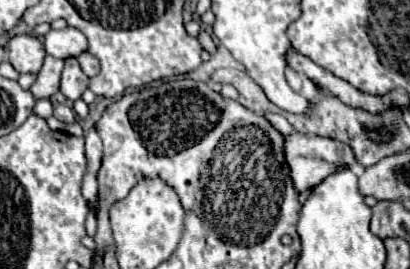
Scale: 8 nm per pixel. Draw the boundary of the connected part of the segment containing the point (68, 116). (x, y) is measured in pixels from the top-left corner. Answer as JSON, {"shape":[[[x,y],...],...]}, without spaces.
{"shape":[[[55,103],[53,117],[55,117],[55,119],[59,119],[61,123],[67,123],[67,125],[75,123],[75,113],[73,113],[73,109],[69,109],[67,105],[59,105],[59,103]]]}

